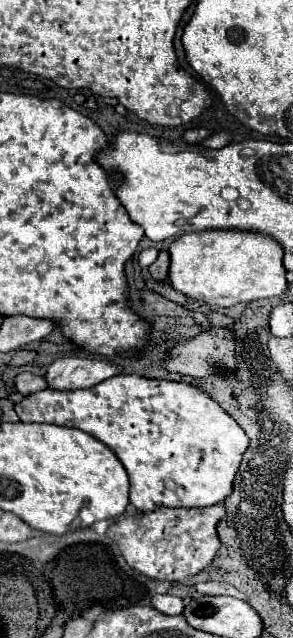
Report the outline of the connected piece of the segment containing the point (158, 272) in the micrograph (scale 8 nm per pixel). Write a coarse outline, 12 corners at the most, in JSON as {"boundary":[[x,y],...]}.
{"boundary":[[159,252],[159,258],[149,266],[155,280],[165,280],[169,272],[169,252]]}

